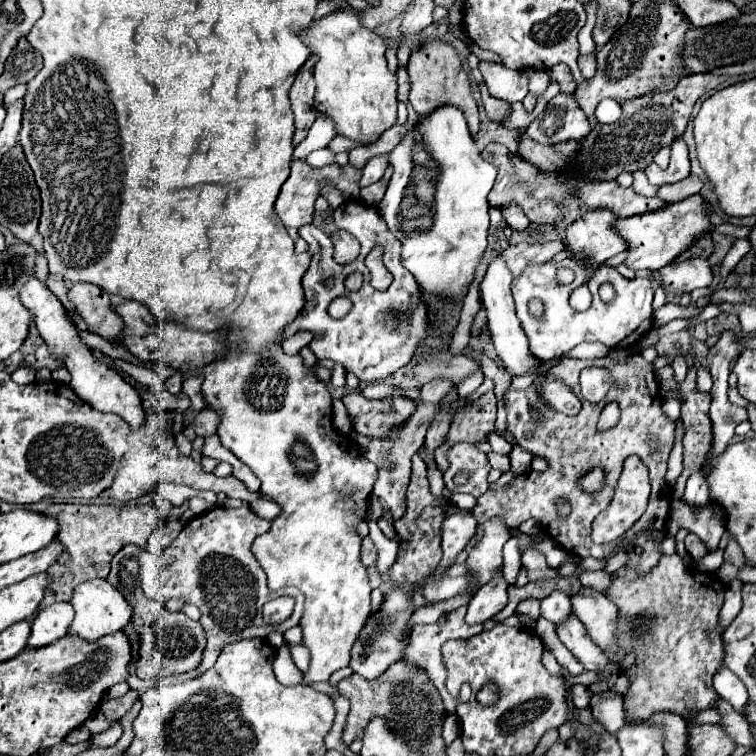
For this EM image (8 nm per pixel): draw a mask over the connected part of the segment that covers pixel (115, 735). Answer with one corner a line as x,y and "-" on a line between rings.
116,721
112,729
108,729
108,731
104,731
104,733
98,733
96,737
90,737
90,741
92,741
90,747
92,747
92,749
112,747
112,745
116,745
116,741
120,739
120,735
122,735
122,727
120,727
120,721

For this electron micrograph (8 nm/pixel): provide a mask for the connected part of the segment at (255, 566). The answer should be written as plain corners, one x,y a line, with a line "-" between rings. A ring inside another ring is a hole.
214,507
204,515
194,517
182,529
182,533
164,549
162,557
166,559
166,569
160,573
164,583
162,595
166,599
184,597
188,603
196,605
202,611
200,623
206,633
206,649
202,655
200,665
196,667
198,673
206,673
218,659
220,651
234,641
252,639
252,637
266,637
272,631
286,631
298,625
304,607
304,595
300,589
286,587
280,591
270,591
266,585
266,573
256,561
252,553
252,541
270,529
270,521
256,517
250,507
240,509
226,509
-
290,595
296,599
294,613
286,619
286,623
266,623
262,617
264,603

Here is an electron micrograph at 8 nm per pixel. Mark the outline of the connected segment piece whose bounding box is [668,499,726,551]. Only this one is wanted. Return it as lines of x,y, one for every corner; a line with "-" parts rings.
674,499
668,521
668,533
676,535
678,529
688,529
690,533
696,533
706,543
708,551
716,551
720,537
726,531
722,509
718,505
692,509
682,499

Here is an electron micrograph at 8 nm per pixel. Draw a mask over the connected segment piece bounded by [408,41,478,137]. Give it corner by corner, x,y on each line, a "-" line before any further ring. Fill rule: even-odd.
428,41
422,49
412,53
410,63
408,63
408,75
410,75
410,85
412,85
410,103
420,117
428,117
438,107
454,105
464,113
470,133
472,133
472,137
476,137
476,133
478,133
478,105
470,93
468,77
462,71
462,65
460,65
460,59
458,59
454,47
450,47
448,43
442,43
442,41

